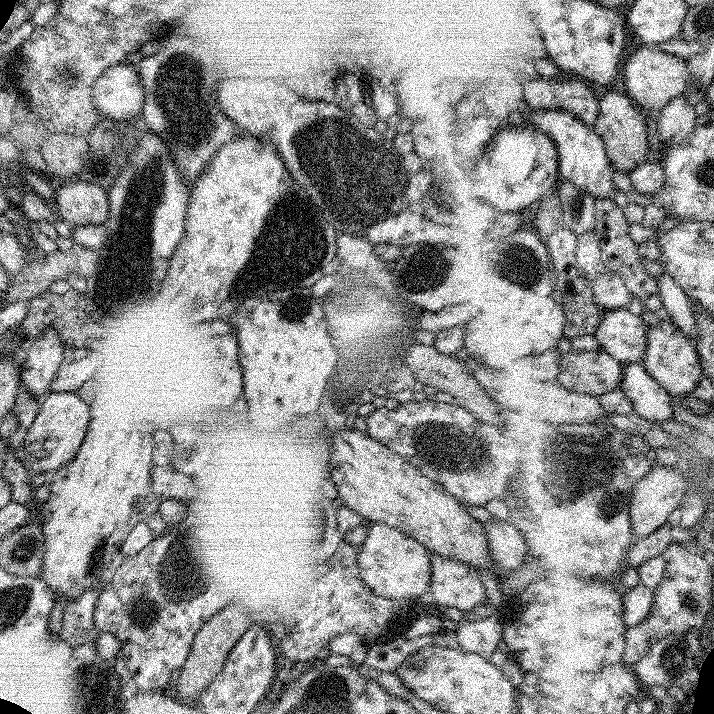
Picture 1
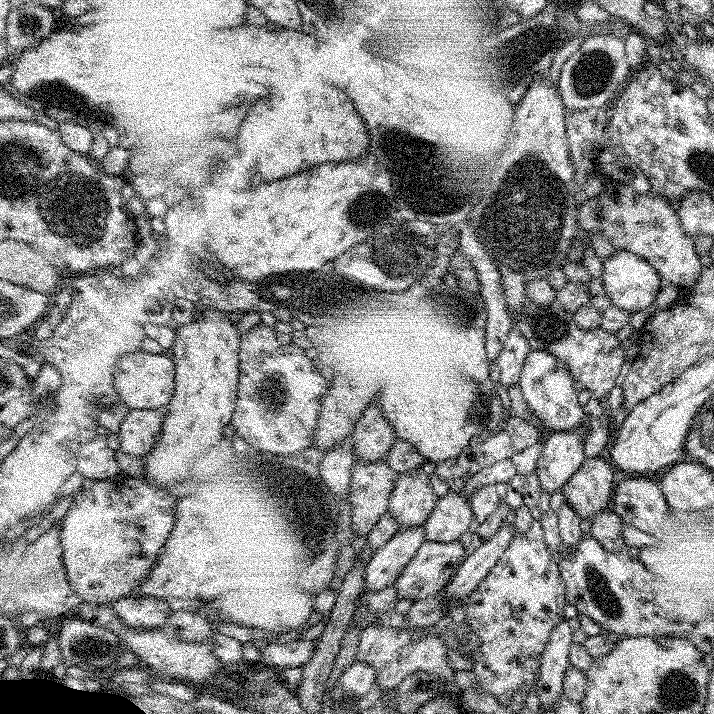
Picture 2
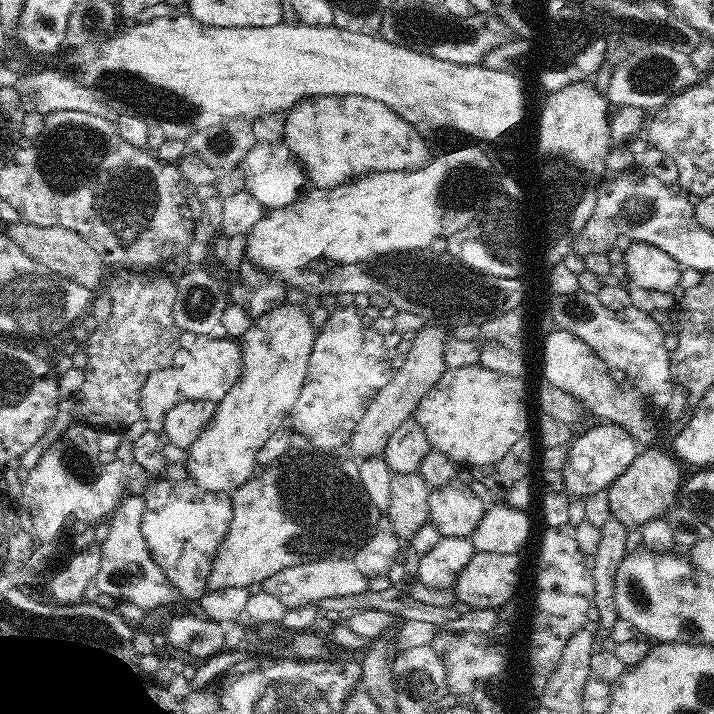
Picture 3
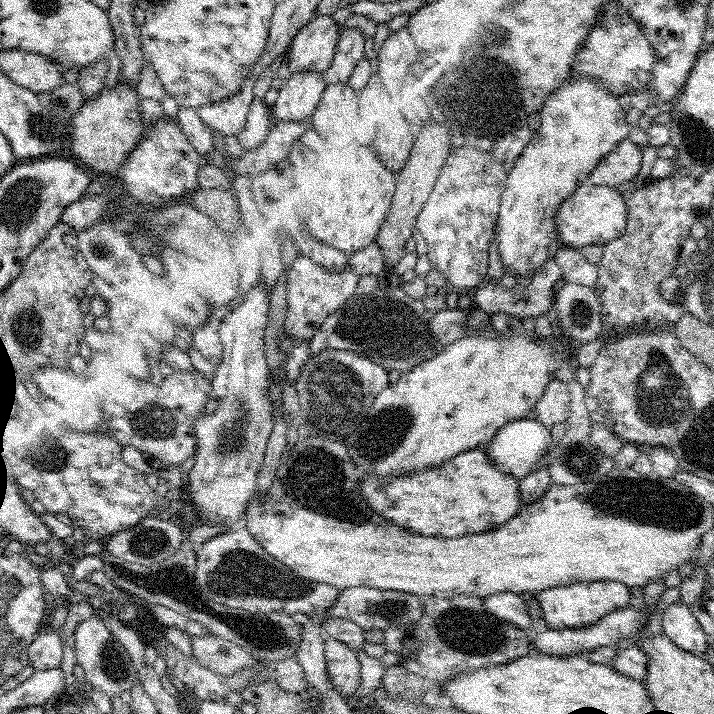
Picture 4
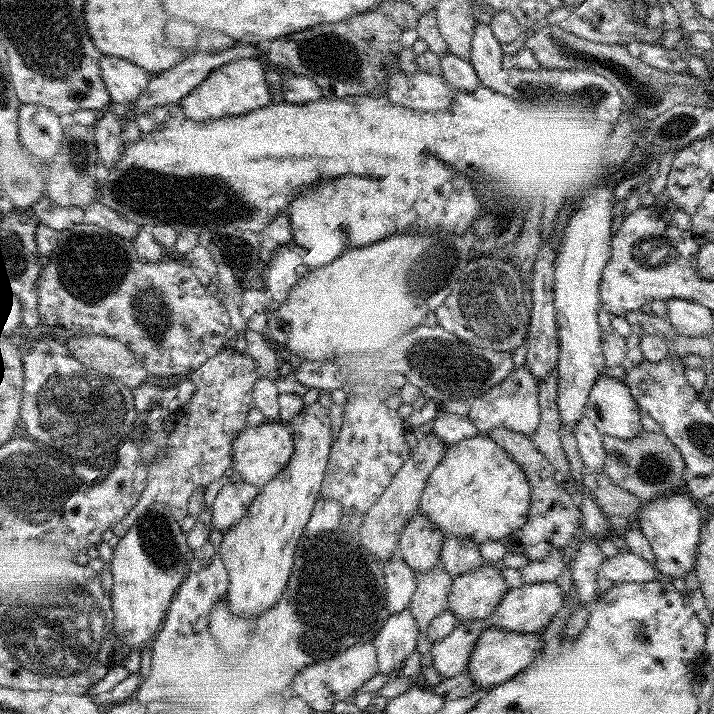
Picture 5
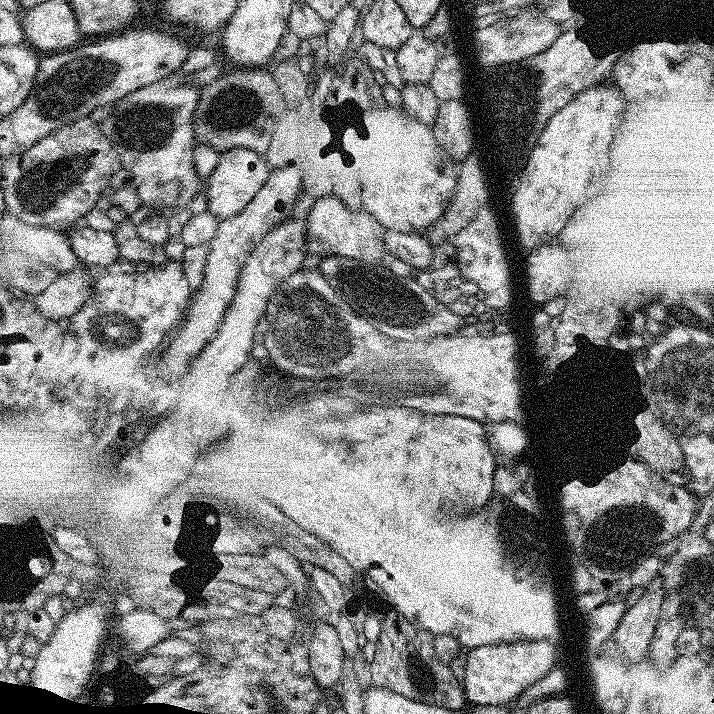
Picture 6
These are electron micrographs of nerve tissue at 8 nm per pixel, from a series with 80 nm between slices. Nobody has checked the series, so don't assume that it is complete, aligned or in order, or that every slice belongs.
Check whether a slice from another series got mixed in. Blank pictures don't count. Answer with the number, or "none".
none

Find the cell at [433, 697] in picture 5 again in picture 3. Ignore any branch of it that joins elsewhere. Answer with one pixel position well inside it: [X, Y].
[367, 625]

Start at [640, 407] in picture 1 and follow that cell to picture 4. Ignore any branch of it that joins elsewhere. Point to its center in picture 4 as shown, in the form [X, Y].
[349, 48]

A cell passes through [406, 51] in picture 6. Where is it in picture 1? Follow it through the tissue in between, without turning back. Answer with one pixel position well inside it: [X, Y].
[591, 371]

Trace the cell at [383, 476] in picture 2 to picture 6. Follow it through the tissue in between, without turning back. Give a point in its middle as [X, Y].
[447, 79]

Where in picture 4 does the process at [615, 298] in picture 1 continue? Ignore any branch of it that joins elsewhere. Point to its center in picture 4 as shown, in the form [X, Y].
[257, 119]

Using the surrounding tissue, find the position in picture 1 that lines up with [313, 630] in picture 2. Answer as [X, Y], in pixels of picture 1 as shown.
[687, 477]

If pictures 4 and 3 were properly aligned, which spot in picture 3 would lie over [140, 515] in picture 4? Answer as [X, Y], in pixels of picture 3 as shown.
[663, 107]

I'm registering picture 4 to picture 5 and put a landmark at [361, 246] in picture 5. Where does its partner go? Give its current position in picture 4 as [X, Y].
[470, 447]

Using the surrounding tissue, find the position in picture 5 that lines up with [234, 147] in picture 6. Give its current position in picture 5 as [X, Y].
[631, 435]

